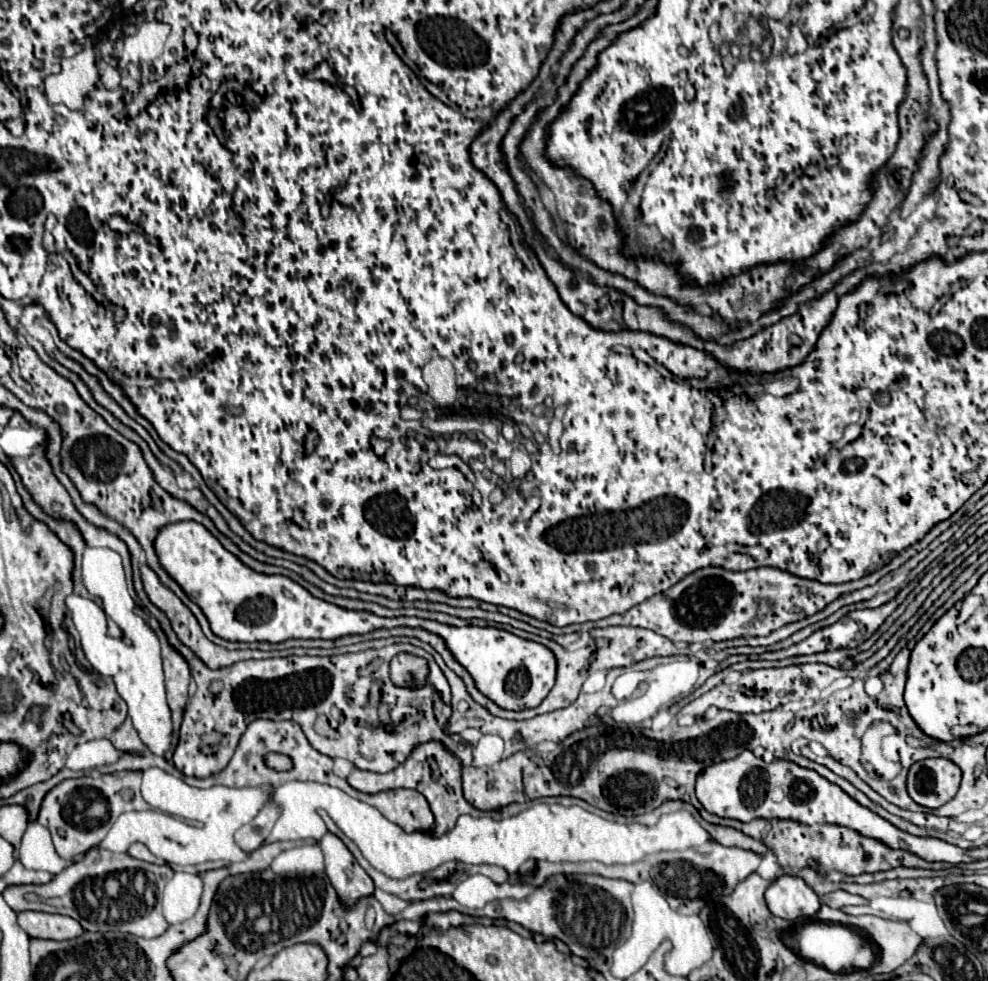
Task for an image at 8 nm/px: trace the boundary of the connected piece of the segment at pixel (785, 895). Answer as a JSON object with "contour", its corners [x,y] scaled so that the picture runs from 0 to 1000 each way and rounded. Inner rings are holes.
{"contour":[[[789,892],[783,896],[773,914],[777,927],[796,939],[824,935],[824,931],[830,927],[828,912],[814,900],[814,896],[806,892]]]}

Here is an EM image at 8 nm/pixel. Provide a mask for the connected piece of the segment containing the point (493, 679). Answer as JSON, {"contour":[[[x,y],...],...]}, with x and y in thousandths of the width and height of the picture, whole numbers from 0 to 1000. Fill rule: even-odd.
{"contour":[[[356,623],[356,647],[372,645],[372,643],[387,641],[387,639],[397,641],[397,639],[405,639],[405,637],[427,639],[427,641],[433,641],[433,643],[445,647],[451,653],[453,662],[460,666],[460,670],[476,684],[476,688],[482,694],[482,700],[510,723],[526,725],[526,723],[543,721],[549,717],[549,713],[561,700],[563,668],[555,660],[540,655],[540,653],[526,651],[510,641],[480,639],[480,637],[457,639],[457,637],[449,637],[449,635],[435,633],[435,631],[423,631],[423,629],[393,631],[393,629],[383,629],[374,623]],[[512,692],[514,692],[514,696],[512,696]]]}

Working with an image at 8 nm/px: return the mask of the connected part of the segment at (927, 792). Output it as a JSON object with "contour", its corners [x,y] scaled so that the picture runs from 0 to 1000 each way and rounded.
{"contour":[[[933,774],[919,786],[919,810],[939,823],[947,825],[960,819],[972,802],[974,786],[962,774]]]}

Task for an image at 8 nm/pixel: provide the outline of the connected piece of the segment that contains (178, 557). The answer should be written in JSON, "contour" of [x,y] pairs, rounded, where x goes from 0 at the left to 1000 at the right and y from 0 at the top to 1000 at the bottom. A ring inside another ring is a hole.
{"contour":[[[182,531],[182,533],[174,533],[166,537],[160,543],[156,558],[158,558],[164,578],[170,582],[172,588],[180,592],[180,596],[188,602],[188,607],[198,617],[202,617],[202,621],[213,633],[215,643],[225,651],[283,655],[289,651],[342,651],[354,645],[352,623],[318,609],[294,588],[259,584],[257,580],[247,576],[241,568],[237,568],[233,562],[229,562],[225,554],[206,535],[198,531]]]}

